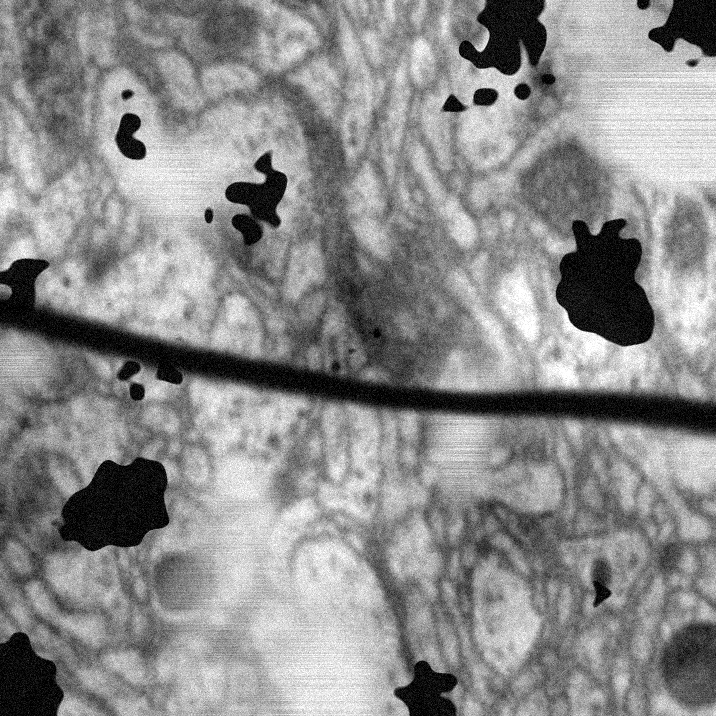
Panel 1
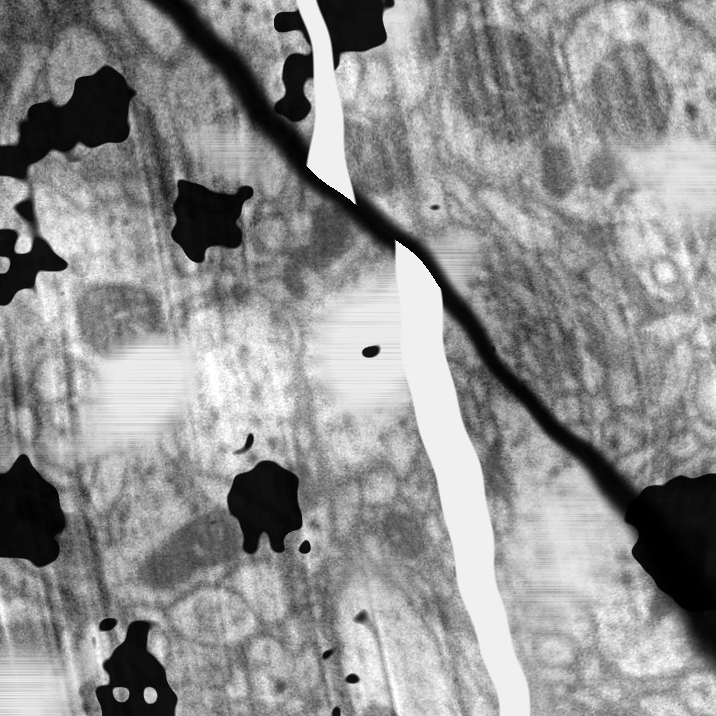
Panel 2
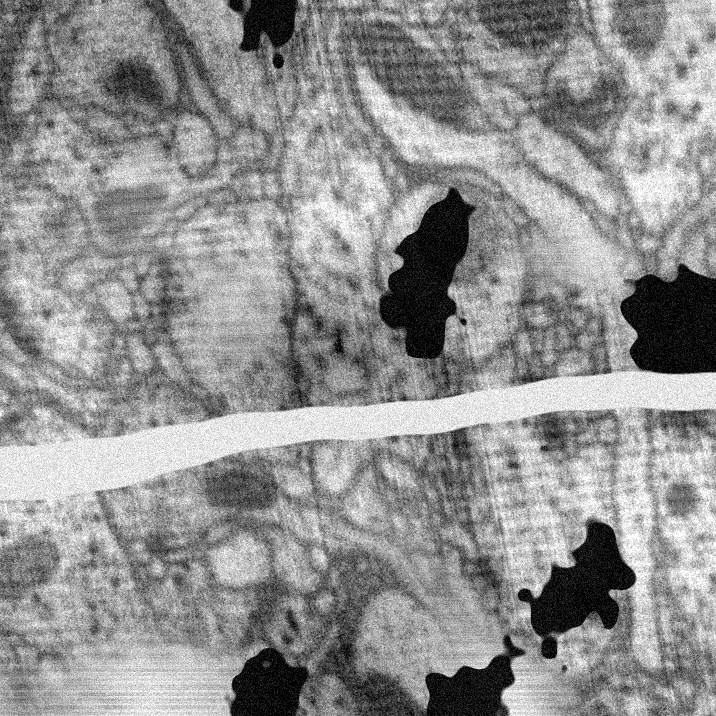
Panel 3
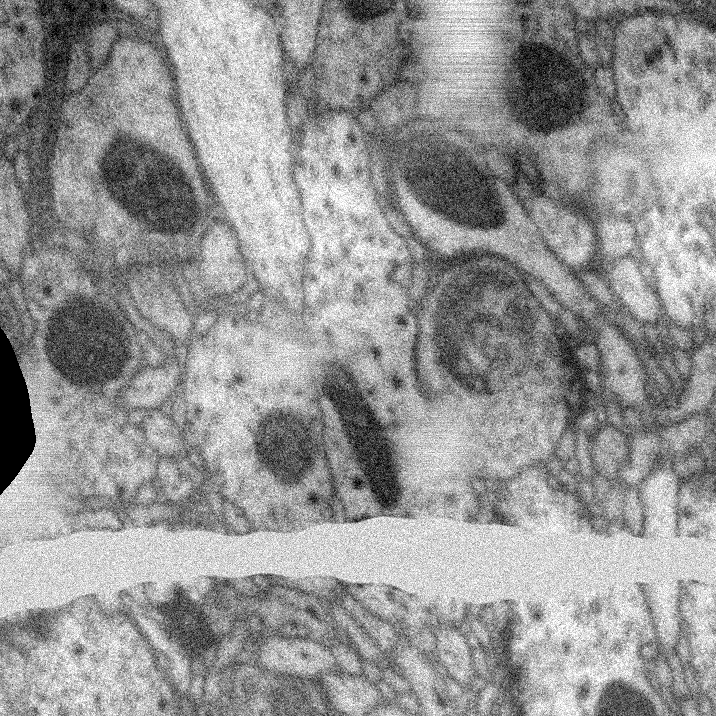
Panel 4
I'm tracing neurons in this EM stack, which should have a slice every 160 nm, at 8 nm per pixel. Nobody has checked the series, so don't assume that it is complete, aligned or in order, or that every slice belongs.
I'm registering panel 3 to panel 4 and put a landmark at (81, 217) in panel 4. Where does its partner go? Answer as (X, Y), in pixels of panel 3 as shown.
(59, 112)

